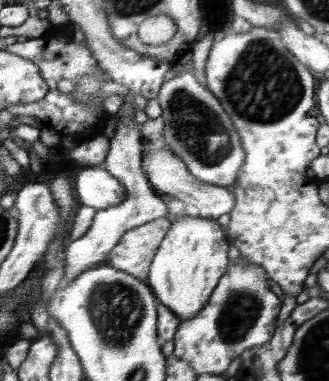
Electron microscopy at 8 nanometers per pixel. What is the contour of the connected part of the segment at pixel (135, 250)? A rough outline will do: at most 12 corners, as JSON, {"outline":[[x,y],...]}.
{"outline":[[161,217],[126,231],[105,263],[142,280],[171,224]]}

